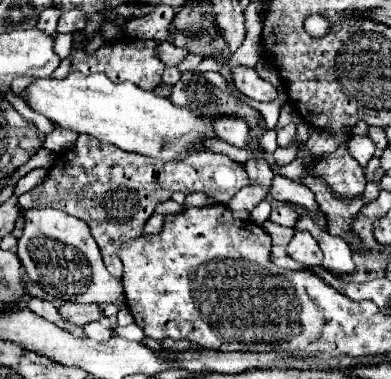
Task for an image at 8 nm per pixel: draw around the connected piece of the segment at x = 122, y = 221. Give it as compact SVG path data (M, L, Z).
M78 136L76 146L60 154L42 184L18 198L18 204L28 208L60 208L84 220L100 248L108 272L116 278L122 276L122 262L118 248L130 238L144 234L144 224L152 216L158 202L170 200L172 192L204 192L218 202L228 202L234 194L248 186L250 178L240 162L208 150L190 152L182 160L164 162L158 158L124 152L112 144L94 140L92 136Z

